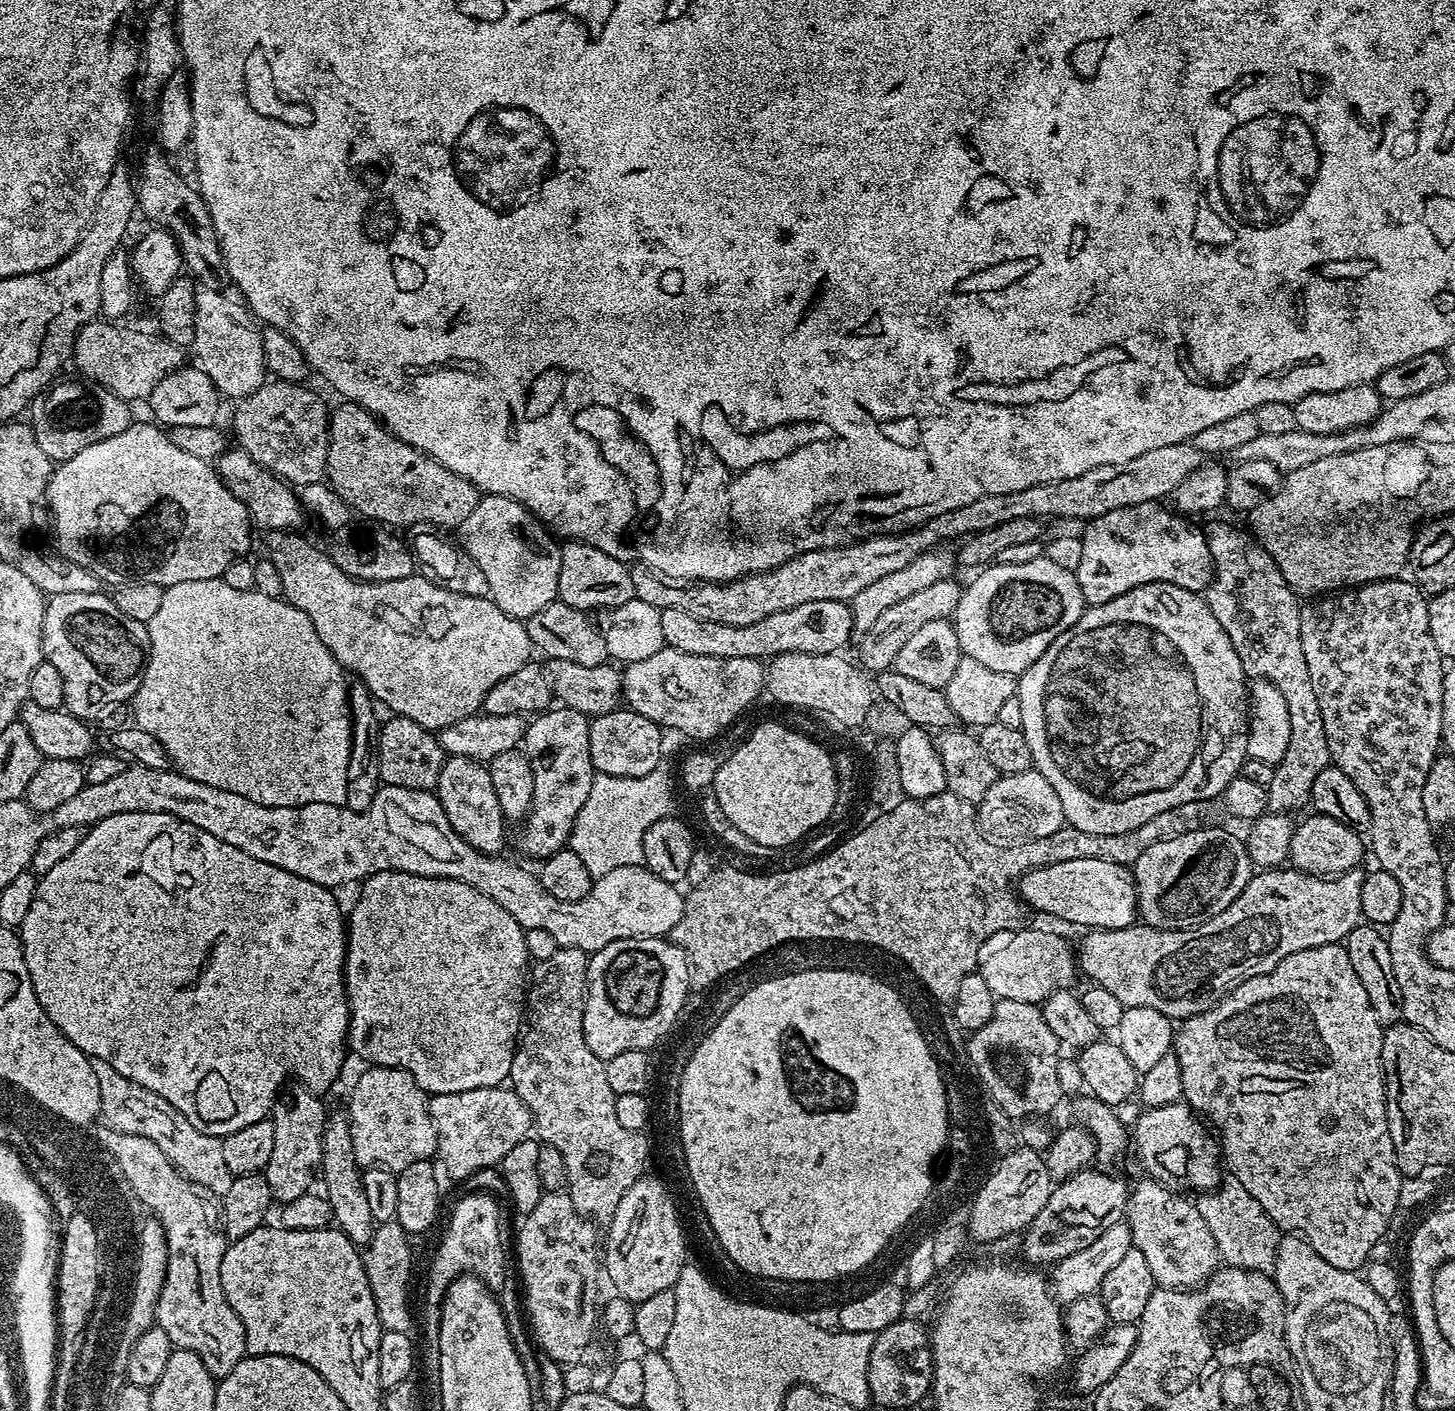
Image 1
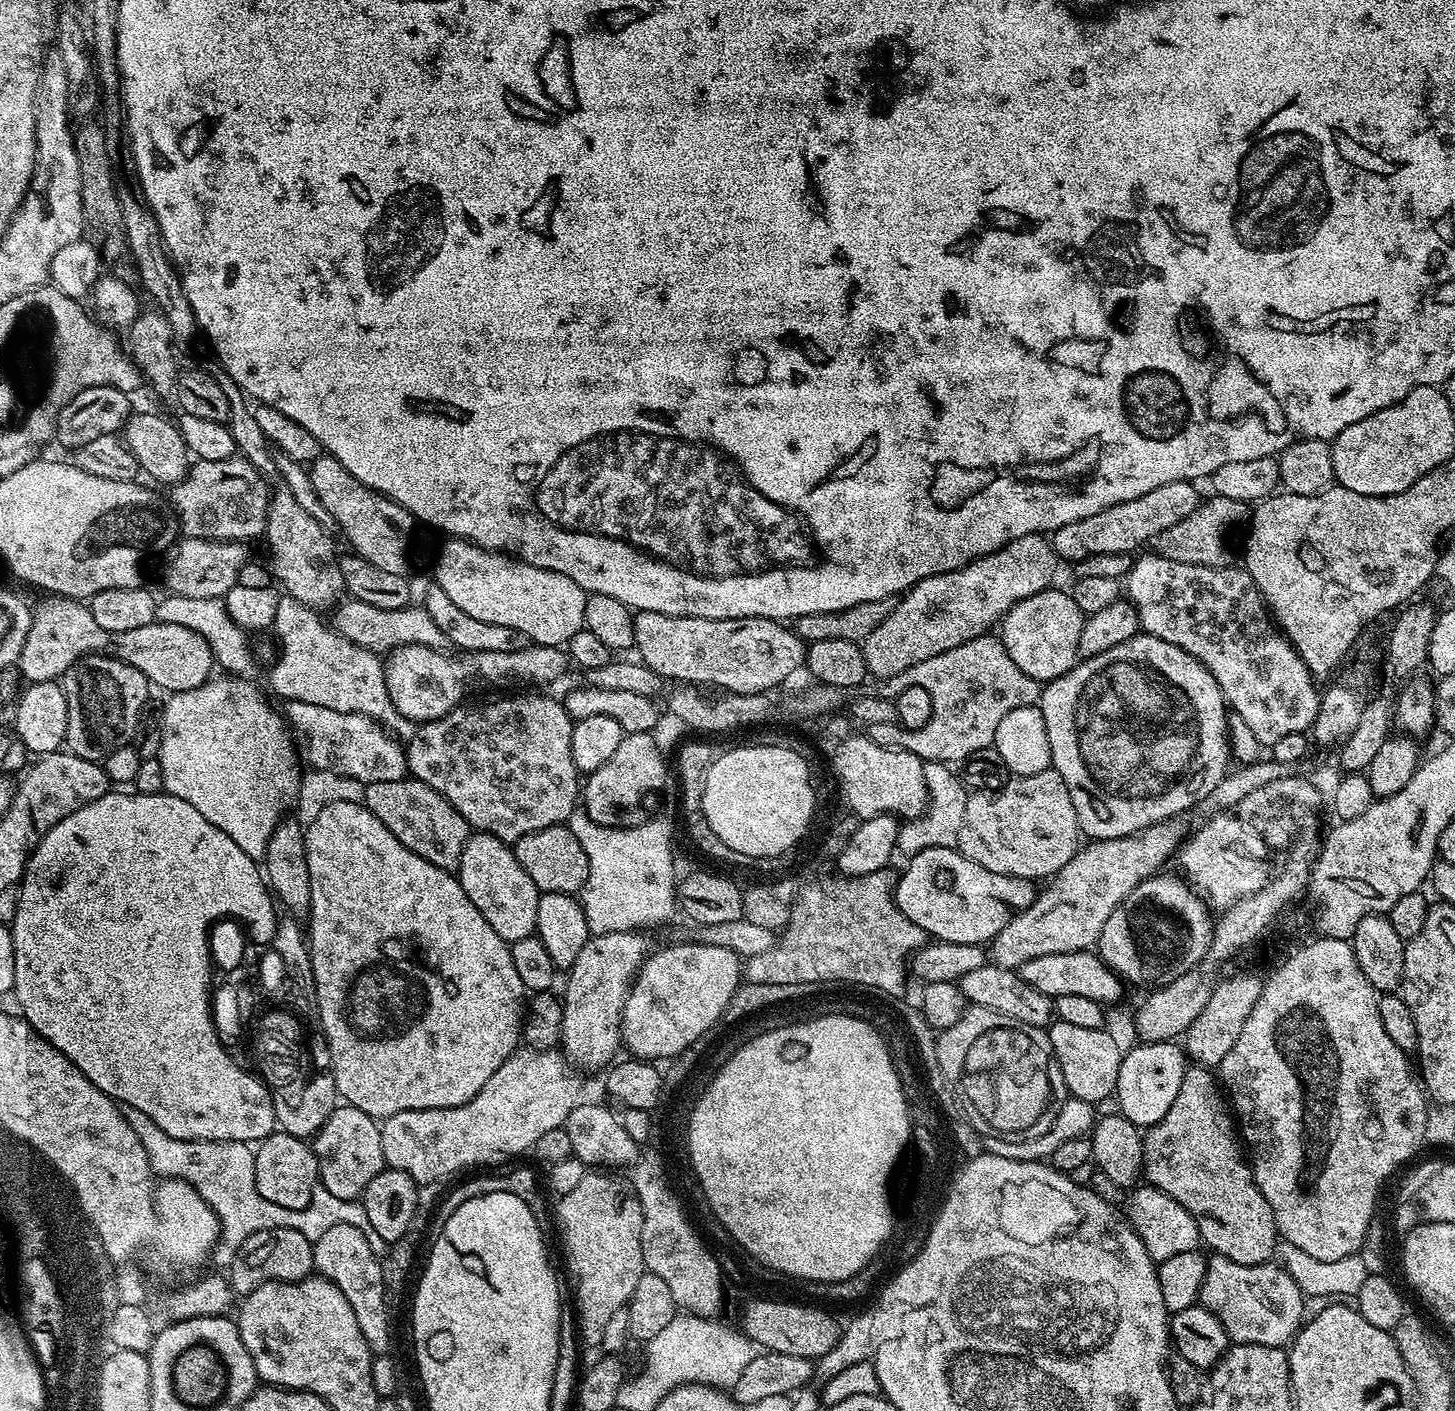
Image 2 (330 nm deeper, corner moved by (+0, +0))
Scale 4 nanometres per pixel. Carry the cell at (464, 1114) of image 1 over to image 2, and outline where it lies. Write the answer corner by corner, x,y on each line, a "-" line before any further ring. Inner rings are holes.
636,930
592,936
582,946
578,958
574,958
574,966
567,973
568,985
562,991
564,1009
560,1027
560,1044
569,1065
577,1069
603,1069
617,1059
616,1051
622,1048
620,1015
628,989
650,952
644,936
647,935

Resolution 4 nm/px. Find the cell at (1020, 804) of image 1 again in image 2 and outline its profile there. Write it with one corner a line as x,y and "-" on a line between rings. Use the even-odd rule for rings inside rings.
1055,770
1029,776
1013,775
997,792
972,792
966,802
956,844
963,856
978,862
978,866
986,866
986,870
994,874
1017,876
1033,882
1040,882
1043,876
1056,875
1081,847
1082,833
1078,814
1074,814
1074,802
1070,802
1070,790

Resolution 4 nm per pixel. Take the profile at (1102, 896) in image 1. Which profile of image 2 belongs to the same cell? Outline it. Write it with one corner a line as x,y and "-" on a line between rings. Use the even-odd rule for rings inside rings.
956,848
922,850
904,866
904,873
900,880
898,876
894,884
898,910
906,914
906,918
910,918
914,926
922,926
922,930
936,942
987,945
1015,915
1035,902
1038,893
1037,885
1033,881
1006,874
994,874
986,870
986,866
978,866
978,862
963,856

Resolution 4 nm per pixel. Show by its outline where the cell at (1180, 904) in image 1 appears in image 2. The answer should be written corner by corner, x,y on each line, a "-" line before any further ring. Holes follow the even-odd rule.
1164,875
1142,881
1121,901
1094,945
1100,961
1125,985
1137,984
1143,990
1155,990
1182,978
1208,953
1212,941
1214,916
1200,893
1187,879

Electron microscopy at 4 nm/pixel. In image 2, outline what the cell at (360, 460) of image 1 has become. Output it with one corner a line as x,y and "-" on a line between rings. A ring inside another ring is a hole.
321,454
311,462
308,468
310,482
314,486
314,494
318,494
318,502
330,510
332,517
337,522
352,520
356,516
356,528
348,524
344,528
344,536
350,543
356,544
355,551
366,562
374,562
382,570
391,572
411,573
412,568
412,524
414,518
409,512
404,511
400,505
389,500
387,496
372,491
357,482
349,472
344,470
342,462
338,462
333,456
-
348,500
360,500
356,508
348,504

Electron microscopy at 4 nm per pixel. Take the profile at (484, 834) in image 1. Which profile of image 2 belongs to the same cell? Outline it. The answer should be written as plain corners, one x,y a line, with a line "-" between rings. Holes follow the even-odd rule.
473,831
462,850
458,879
462,890
466,890
466,898
478,906
482,918
490,922
498,938
513,942
535,933
540,892
530,882
530,874
522,870
515,851
504,841

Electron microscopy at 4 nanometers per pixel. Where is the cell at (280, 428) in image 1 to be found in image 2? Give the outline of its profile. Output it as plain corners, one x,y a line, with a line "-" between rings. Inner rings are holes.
233,458
222,462
196,460
188,469
188,475
183,476
178,483
171,485
171,507
178,521
178,528
185,537
197,536
199,540
238,540
252,542
252,539
263,537
268,513
268,497
270,487
265,477
249,460

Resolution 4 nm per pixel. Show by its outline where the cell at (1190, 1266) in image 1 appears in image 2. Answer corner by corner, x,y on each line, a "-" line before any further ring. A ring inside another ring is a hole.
1215,1254
1207,1261
1199,1303
1224,1323
1232,1344
1284,1348
1300,1331
1306,1316
1306,1297
1284,1266
1276,1262
1246,1266

